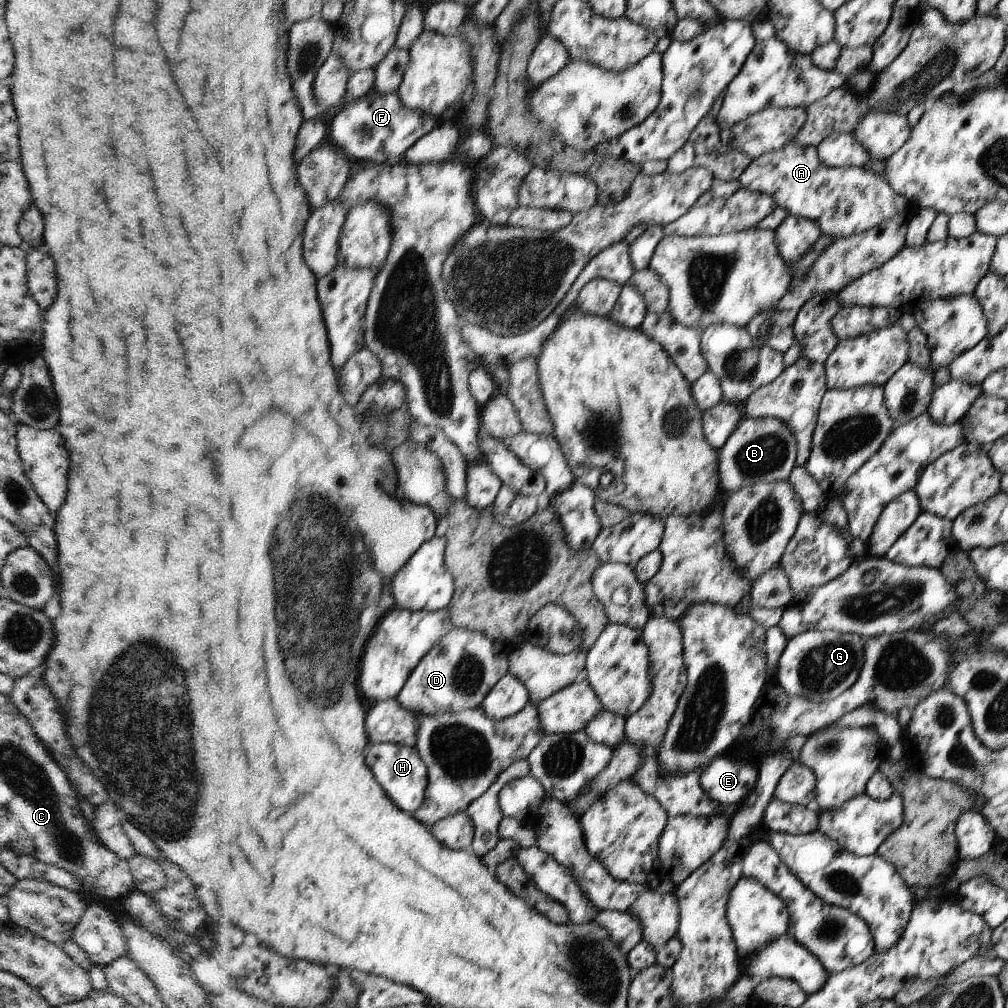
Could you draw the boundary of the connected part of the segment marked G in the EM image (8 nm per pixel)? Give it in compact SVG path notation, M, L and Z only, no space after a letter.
M809 630L791 638L780 656L776 682L788 696L802 696L812 702L831 701L851 688L863 670L864 639L856 633Z

